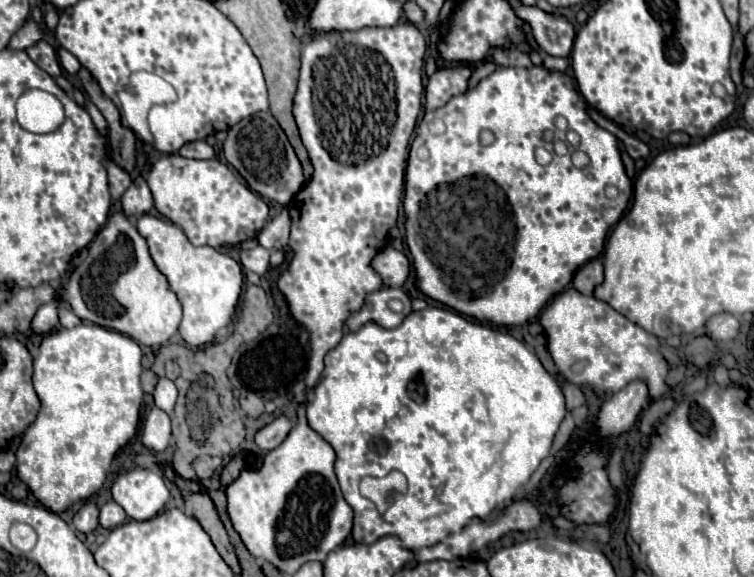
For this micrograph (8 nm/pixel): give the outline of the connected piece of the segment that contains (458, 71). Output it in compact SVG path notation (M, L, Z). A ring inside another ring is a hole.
M452 65L438 69L426 85L426 109L434 111L438 107L444 107L454 95L462 95L466 91L470 73L472 69L468 65Z

